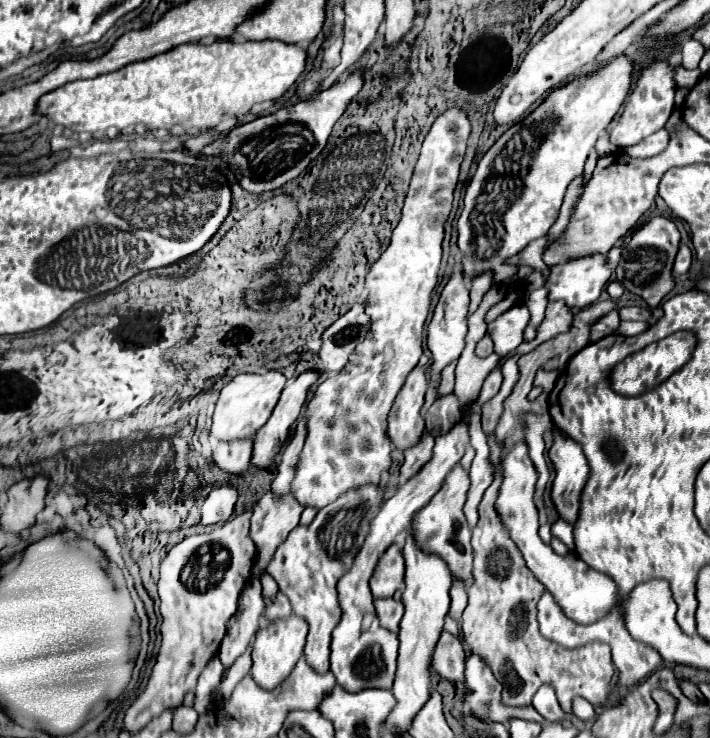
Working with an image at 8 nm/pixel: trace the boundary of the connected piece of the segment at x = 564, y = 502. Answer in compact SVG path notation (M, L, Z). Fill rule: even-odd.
M554 432L554 444L548 456L554 464L556 478L552 482L550 498L562 520L574 522L580 504L580 492L588 480L588 462L582 454L580 444L568 438L564 432Z

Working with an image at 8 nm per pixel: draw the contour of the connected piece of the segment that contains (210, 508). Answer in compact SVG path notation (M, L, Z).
M230 486L214 488L208 494L206 502L202 504L202 520L200 520L200 524L212 526L212 524L226 522L234 512L236 498L238 498L238 492L234 488L230 488Z

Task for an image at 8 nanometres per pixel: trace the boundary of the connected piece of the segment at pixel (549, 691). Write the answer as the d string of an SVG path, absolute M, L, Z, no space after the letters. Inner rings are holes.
M548 684L540 686L540 690L536 692L536 696L532 700L532 706L540 712L540 716L544 716L550 722L560 722L564 718L564 710L560 708L560 704L556 700L554 688L550 688Z

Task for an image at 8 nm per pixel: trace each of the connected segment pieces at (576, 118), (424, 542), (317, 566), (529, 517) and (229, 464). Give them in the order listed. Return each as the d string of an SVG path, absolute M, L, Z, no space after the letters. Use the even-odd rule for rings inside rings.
M626 54L612 58L606 66L590 72L588 76L578 76L572 82L554 88L548 96L532 110L526 118L512 124L482 156L478 168L466 186L464 208L458 218L458 246L462 250L462 268L466 278L476 272L494 270L496 284L508 276L516 274L514 266L504 264L506 258L516 256L528 246L528 242L548 234L558 218L562 198L568 184L584 172L584 162L594 148L598 136L606 130L612 118L620 112L626 96L630 94L634 80L634 60Z
M458 464L456 468L452 468L448 472L440 492L436 492L432 496L432 500L422 510L418 510L412 518L412 522L410 522L410 532L412 532L412 538L416 540L416 546L420 546L420 550L426 552L426 554L440 556L446 562L452 578L458 578L466 586L470 586L474 582L470 530L468 530L468 524L466 524L466 516L462 512L468 486L470 486L470 478L462 470L462 466Z
M364 486L364 488L356 488L356 492L348 492L344 496L340 496L340 500L324 506L312 524L308 526L296 526L288 538L278 546L272 562L268 564L266 572L278 582L280 592L284 592L292 604L292 612L300 618L304 618L310 626L308 632L308 640L304 646L304 658L308 662L308 666L312 666L318 674L326 674L328 668L328 658L330 658L330 634L334 630L334 626L340 622L340 606L338 606L338 598L336 598L336 580L348 570L350 562L354 560L356 552L360 550L360 544L364 542L366 534L368 534L368 524L370 520L376 516L376 512L380 510L380 500L382 500L384 490L382 488L372 488Z
M488 436L490 446L490 464L492 468L500 468L502 484L498 488L496 498L496 512L500 522L504 524L508 536L522 552L522 558L532 570L532 574L546 586L546 590L554 596L554 602L562 608L562 612L574 620L576 624L592 624L606 616L606 612L616 604L616 584L606 576L592 568L588 568L578 556L554 556L552 548L546 546L538 538L538 508L534 506L534 486L536 486L536 470L532 460L528 458L528 448L524 442L516 444L510 452L500 452L500 444L496 442L496 436Z
M232 440L232 442L222 442L214 454L212 460L218 468L240 474L250 466L250 456L252 456L252 440Z

